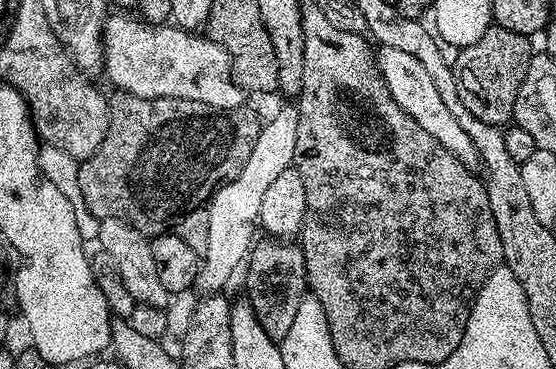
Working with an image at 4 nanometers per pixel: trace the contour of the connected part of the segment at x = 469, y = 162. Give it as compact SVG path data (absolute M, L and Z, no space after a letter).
M378 45L375 57L377 71L381 73L387 92L391 92L391 100L395 100L395 104L399 104L399 108L403 108L403 112L407 112L407 116L411 116L411 120L415 120L415 124L419 124L419 128L431 132L431 136L435 136L435 140L439 140L439 144L443 144L443 148L447 148L447 152L454 154L464 166L476 167L479 159L475 144L471 140L471 136L467 136L467 132L463 132L459 120L455 120L455 116L451 116L451 108L447 108L439 88L431 80L431 74L427 72L427 68L423 68L423 64L419 64L419 60L415 60L415 56L410 56L408 52L402 52L400 48Z

